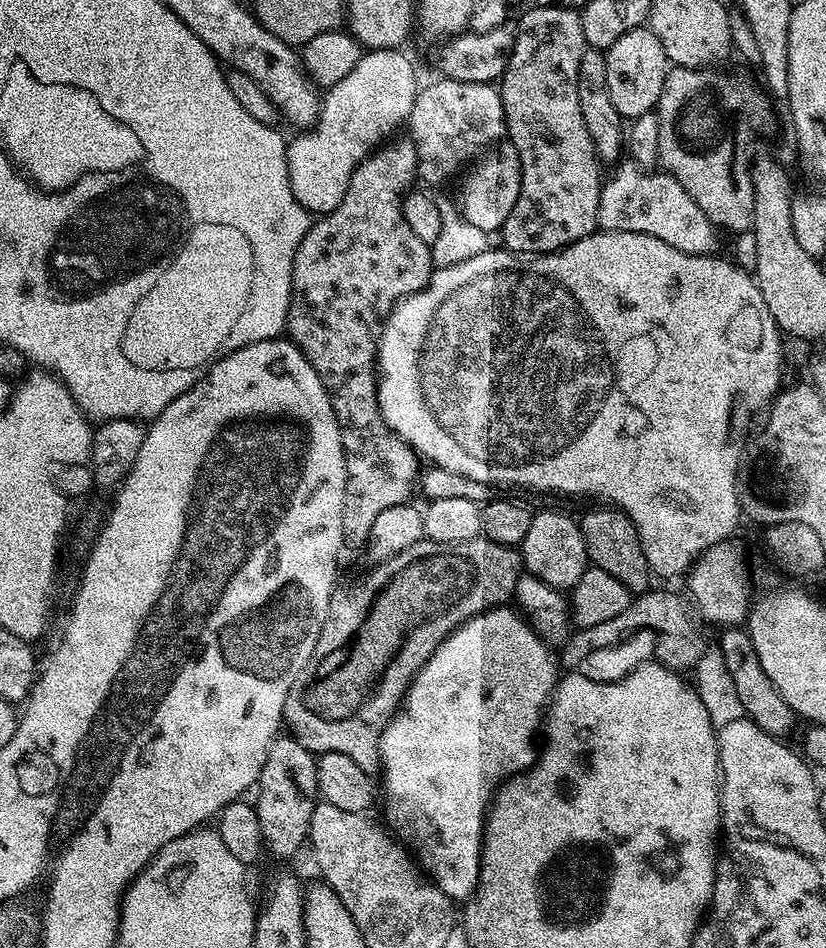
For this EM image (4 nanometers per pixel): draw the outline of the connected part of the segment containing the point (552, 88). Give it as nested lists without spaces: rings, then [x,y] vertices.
[[[555,3],[545,8],[529,8],[529,12],[518,20],[514,50],[498,84],[508,123],[507,139],[514,150],[518,150],[522,170],[518,202],[514,202],[510,218],[506,218],[502,237],[503,247],[509,252],[543,254],[569,248],[574,242],[597,231],[602,162],[596,157],[596,147],[594,142],[590,142],[590,130],[586,130],[586,118],[582,118],[582,106],[578,102],[578,62],[582,62],[586,47],[580,13]]]

